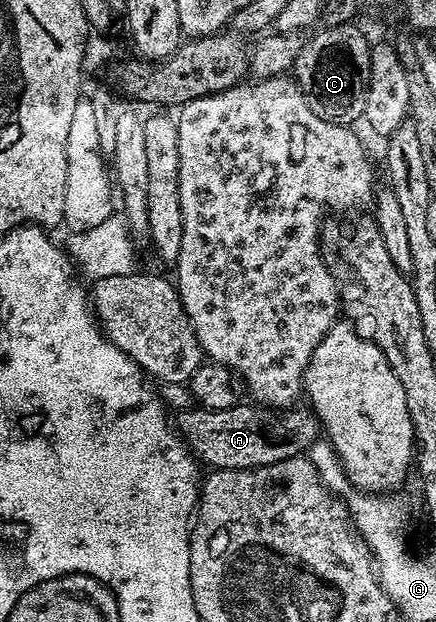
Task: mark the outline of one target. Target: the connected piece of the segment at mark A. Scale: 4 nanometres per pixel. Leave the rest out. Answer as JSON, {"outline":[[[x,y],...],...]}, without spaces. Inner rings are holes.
{"outline":[[[242,404],[218,410],[194,408],[180,411],[175,418],[175,429],[194,455],[204,465],[206,462],[206,467],[238,470],[304,455],[309,446],[318,441],[319,419],[312,409],[301,404],[282,410],[260,404]]]}

